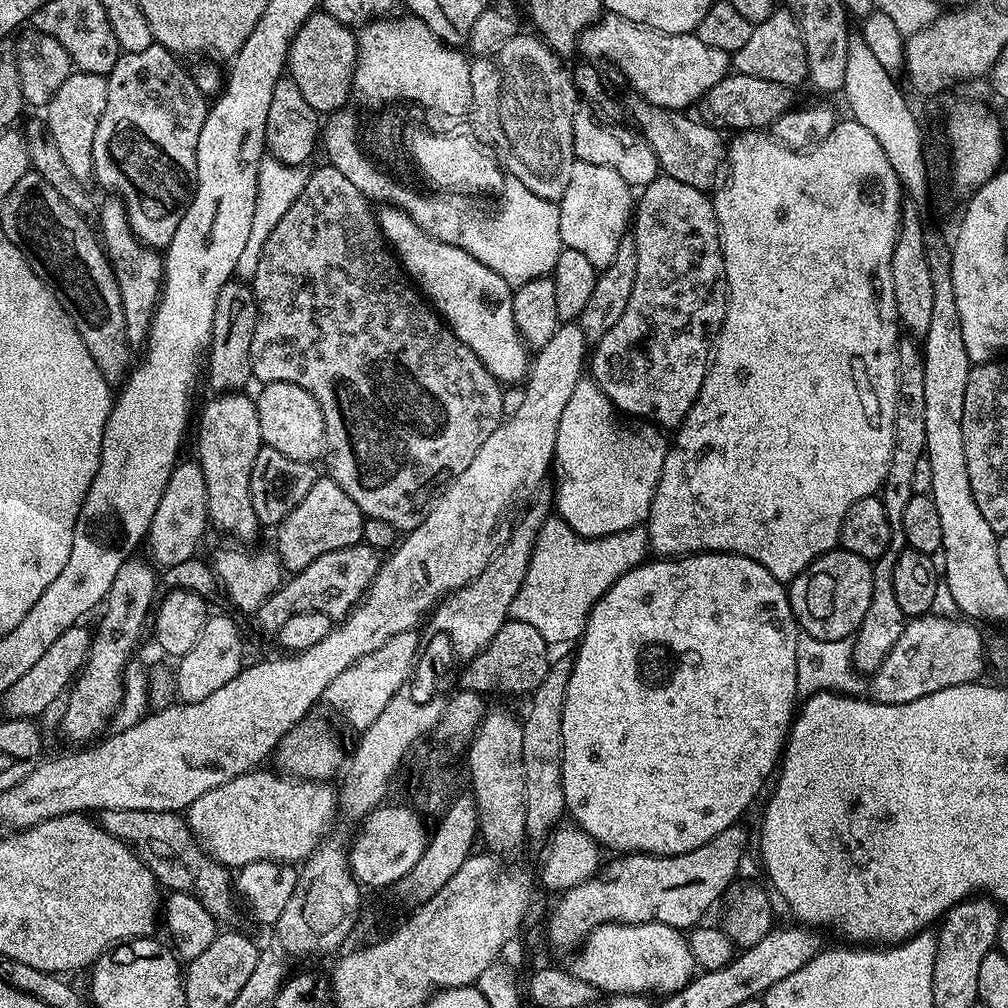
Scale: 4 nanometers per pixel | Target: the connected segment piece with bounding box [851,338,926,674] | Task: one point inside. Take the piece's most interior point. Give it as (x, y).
(885, 620)

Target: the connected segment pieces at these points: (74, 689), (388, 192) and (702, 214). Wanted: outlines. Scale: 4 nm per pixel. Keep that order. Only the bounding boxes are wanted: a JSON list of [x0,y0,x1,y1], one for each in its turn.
[[60,558,158,746],[322,111,561,286],[590,175,728,430]]

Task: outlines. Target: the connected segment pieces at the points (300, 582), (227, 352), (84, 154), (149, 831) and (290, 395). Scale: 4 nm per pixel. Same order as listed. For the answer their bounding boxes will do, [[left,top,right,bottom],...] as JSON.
[[256,542,381,634],[206,278,258,394],[46,70,108,182],[98,810,237,922],[255,382,324,462]]

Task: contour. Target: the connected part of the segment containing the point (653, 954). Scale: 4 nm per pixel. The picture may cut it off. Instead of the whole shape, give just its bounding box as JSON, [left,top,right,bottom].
[570,920,697,994]

